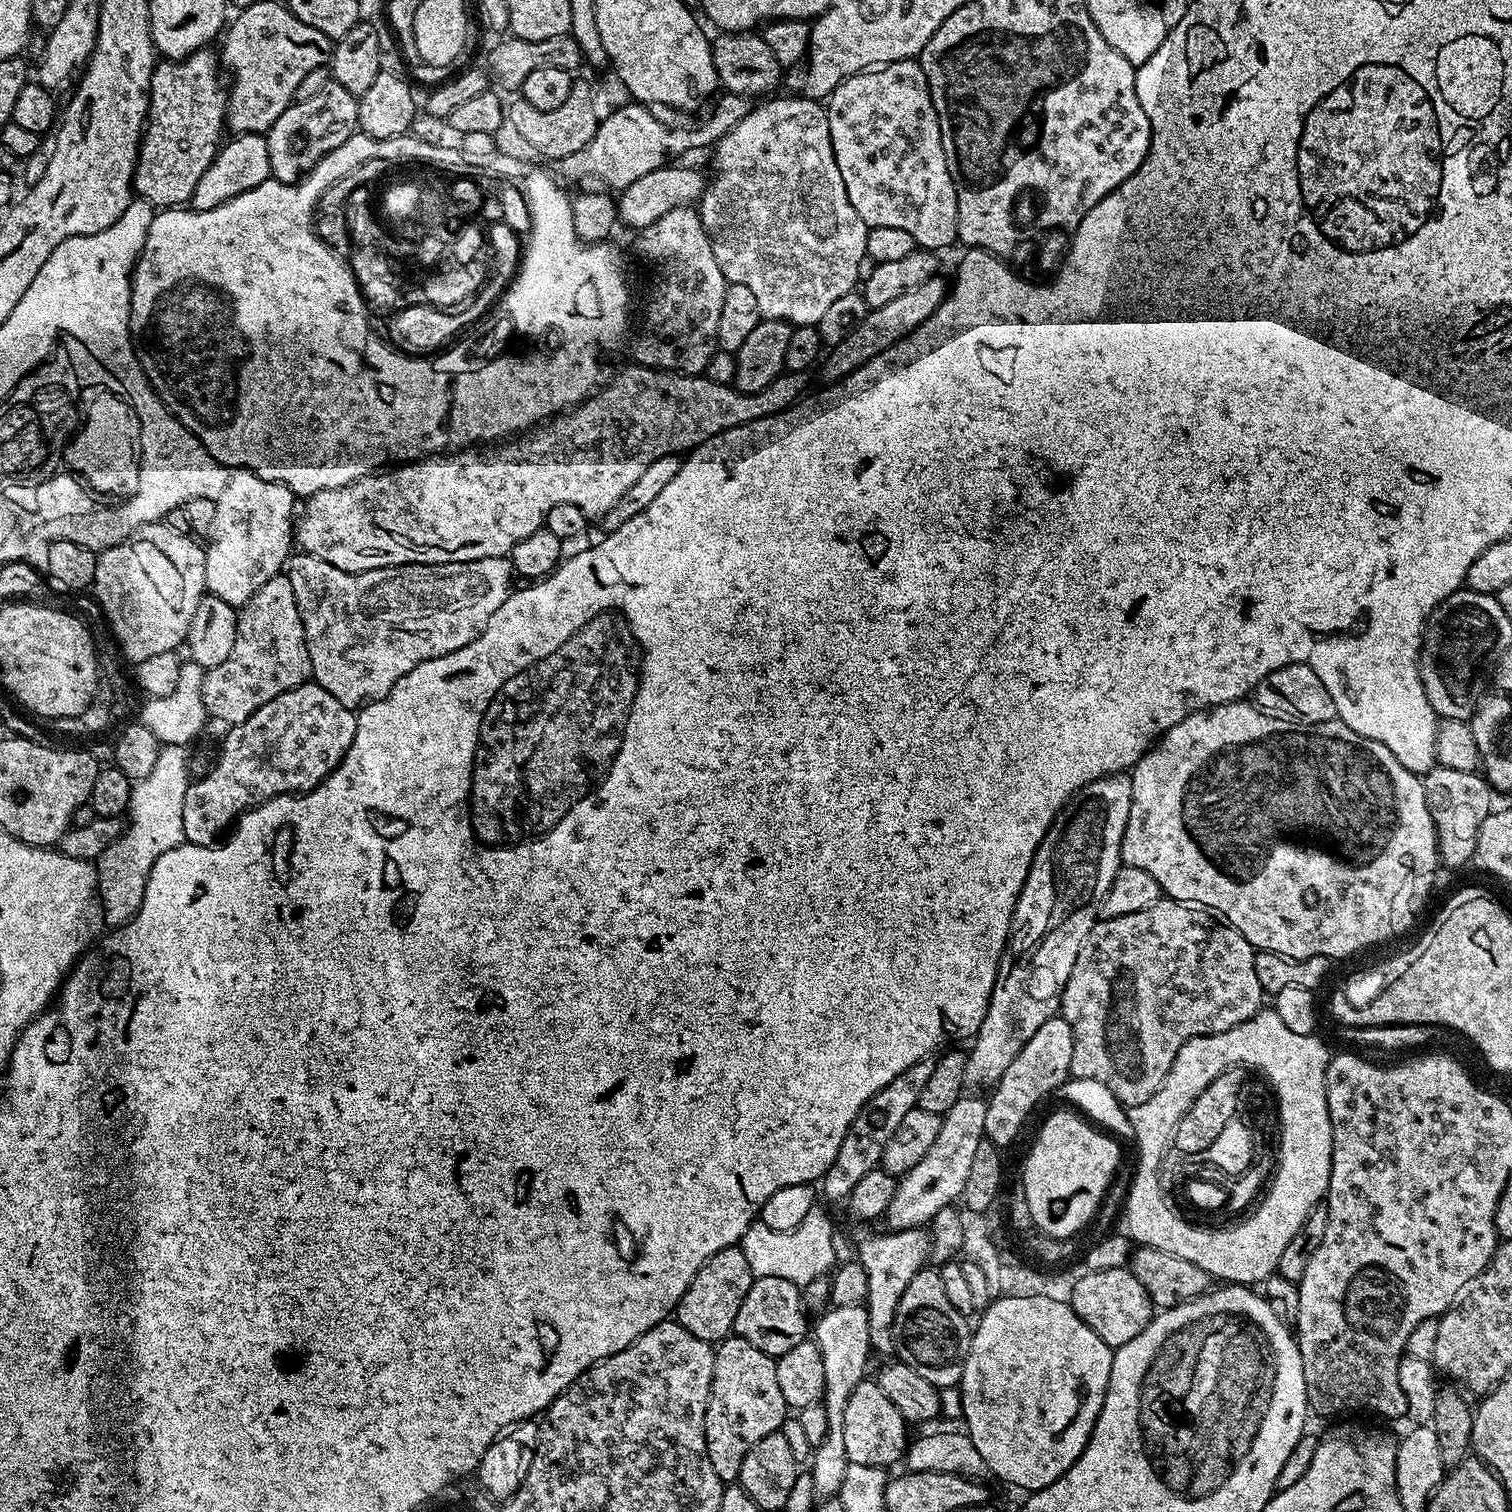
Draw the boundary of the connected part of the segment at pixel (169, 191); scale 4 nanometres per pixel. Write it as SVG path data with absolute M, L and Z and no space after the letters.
M201 50L195 52L192 56L186 57L183 62L160 62L152 69L152 94L148 101L148 119L140 142L140 155L136 157L134 192L139 199L149 200L152 205L159 206L161 209L184 206L191 201L194 186L198 186L198 178L202 178L202 174L206 174L206 166L210 166L210 162L221 147L220 131L223 133L226 128L226 92L223 87L220 89L220 80L216 77L216 64L218 68L217 53L215 56L212 50Z

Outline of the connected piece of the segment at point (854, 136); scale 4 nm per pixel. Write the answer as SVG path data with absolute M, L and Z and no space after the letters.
M915 59L911 60L895 60L893 64L877 66L871 70L856 72L852 76L847 76L837 88L832 91L831 96L826 100L826 111L828 113L828 125L830 126L830 142L834 150L834 158L838 162L838 174L842 174L842 182L846 182L846 194L850 198L850 206L854 206L854 210L858 210L858 218L862 218L862 222L867 224L869 228L877 228L878 226L894 226L898 230L906 230L906 234L910 234L910 238L916 240L917 245L924 250L941 250L940 248L948 248L951 244L957 243L956 238L956 219L958 218L958 198L954 190L954 178L950 178L950 166L946 166L946 150L942 150L942 134L940 133L940 123L938 122L938 114L934 110L934 102L930 98L930 90L926 82L926 74L922 70L922 66Z

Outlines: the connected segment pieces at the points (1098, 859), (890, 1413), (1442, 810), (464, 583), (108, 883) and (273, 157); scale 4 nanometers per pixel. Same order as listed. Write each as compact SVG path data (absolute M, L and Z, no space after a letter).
M1131 775L1103 776L1079 788L1064 803L1064 808L1046 830L1030 862L1026 882L1016 899L1012 930L1004 943L1004 953L996 971L986 1018L982 1018L982 1026L971 1041L972 1052L967 1053L965 1085L995 1085L996 1081L1002 1078L1002 1074L1006 1074L1006 1066L1010 1066L1010 1062L1018 1058L1018 1050L1022 1050L1022 1046L1030 1042L1038 1026L1057 1015L1060 995L1070 978L1070 970L1078 958L1078 950L1082 950L1086 934L1090 934L1090 930L1095 926L1102 898L1106 890L1110 890L1110 882L1114 882L1117 870L1122 867L1120 843L1126 830L1126 822L1130 818L1131 801Z
M865 1378L861 1384L854 1386L854 1394L850 1394L850 1402L846 1402L846 1414L842 1418L842 1438L846 1438L848 1463L862 1463L863 1466L882 1469L887 1469L888 1464L900 1464L910 1443L907 1427L909 1425L898 1406L882 1394L875 1379Z
M1433 766L1423 773L1424 793L1426 794L1426 810L1430 812L1430 818L1436 831L1436 845L1440 851L1440 863L1446 869L1460 868L1476 854L1476 839L1482 822L1493 811L1492 796L1494 789L1479 771L1467 772L1466 770L1454 770L1453 768L1441 768Z
M292 554L287 559L286 575L290 586L294 586L294 602L298 602L298 614L302 618L304 637L312 663L311 679L315 683L321 684L326 690L330 690L330 694L334 694L334 698L338 698L338 702L342 702L342 706L353 710L359 710L372 704L375 700L389 696L392 693L392 687L398 682L398 678L410 674L410 670L414 670L414 666L418 666L430 658L450 654L454 650L466 646L474 638L478 638L480 632L487 627L488 619L498 610L498 606L502 606L502 602L506 602L509 592L514 588L514 583L512 584L514 569L508 556L482 558L470 562L450 562L449 564L398 564L395 568L375 568L353 574L330 566L330 562L322 562L317 556Z
M178 744L163 745L158 754L158 762L154 762L154 768L133 783L132 797L126 813L127 819L130 818L132 821L126 824L120 837L113 840L112 845L100 855L96 864L98 903L102 909L102 920L105 925L108 923L108 926L119 926L136 913L137 909L140 908L146 878L150 874L154 862L158 862L158 858L166 850L172 850L174 846L185 843L184 831L182 830L182 802L186 798L186 790L190 783L187 752L185 747Z
M334 82L322 86L314 98L296 100L266 133L271 179L281 180L283 184L299 184L323 156L328 156L332 150L342 146L342 142L346 142L346 138L350 138L357 128L357 97Z

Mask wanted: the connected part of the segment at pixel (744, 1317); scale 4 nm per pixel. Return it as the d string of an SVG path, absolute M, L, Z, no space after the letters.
M762 1276L753 1279L746 1298L742 1298L742 1306L738 1310L738 1318L734 1318L732 1332L746 1338L750 1346L758 1346L762 1354L779 1358L794 1346L806 1339L810 1332L810 1320L804 1317L806 1302L802 1297L801 1285L790 1282L786 1278Z

